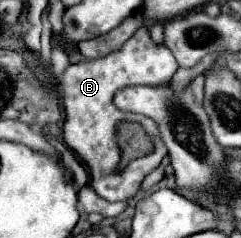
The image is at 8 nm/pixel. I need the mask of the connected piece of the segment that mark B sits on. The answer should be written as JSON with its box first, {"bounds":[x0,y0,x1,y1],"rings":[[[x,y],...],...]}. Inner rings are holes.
{"bounds":[61,28,179,202],"rings":[[[139,28],[117,52],[91,60],[91,62],[79,62],[71,64],[65,74],[61,76],[61,84],[65,90],[63,108],[65,108],[65,144],[75,150],[90,169],[91,187],[101,198],[109,202],[125,201],[133,198],[137,190],[141,188],[141,182],[147,174],[151,174],[163,160],[165,144],[159,136],[159,128],[155,120],[149,120],[145,116],[137,114],[123,114],[113,106],[115,93],[123,86],[137,86],[137,84],[149,84],[149,86],[165,86],[175,70],[179,68],[177,60],[173,60],[173,54],[165,46],[157,46],[151,42],[147,28]],[[119,122],[139,122],[155,140],[155,152],[131,160],[127,168],[119,174],[115,174],[115,168],[121,160],[121,150],[115,144],[115,128]]]}

